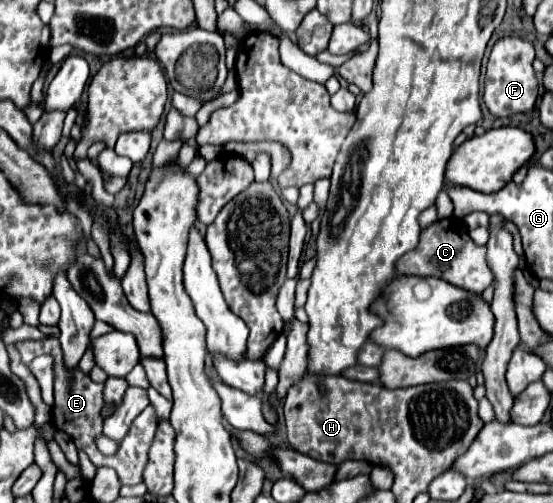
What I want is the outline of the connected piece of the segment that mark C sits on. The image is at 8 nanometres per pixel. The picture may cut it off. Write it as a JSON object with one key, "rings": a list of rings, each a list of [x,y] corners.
{"rings":[[[457,217],[439,219],[427,229],[423,229],[419,235],[419,245],[397,261],[397,273],[439,277],[475,295],[481,295],[493,283],[493,273],[485,261],[485,247],[479,247],[471,241],[467,225],[463,225],[463,221]]]}

